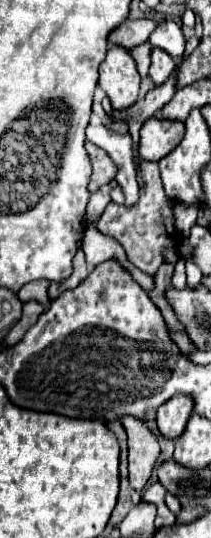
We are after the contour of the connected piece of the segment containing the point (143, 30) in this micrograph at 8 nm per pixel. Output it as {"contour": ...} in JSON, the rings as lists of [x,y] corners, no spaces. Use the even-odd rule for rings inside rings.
{"contour":[[[126,19],[120,27],[116,27],[110,37],[108,37],[108,43],[112,45],[120,45],[124,49],[132,49],[132,47],[138,47],[142,43],[148,41],[150,33],[154,31],[156,23],[150,21],[150,19],[136,19],[136,21],[130,21]]]}

